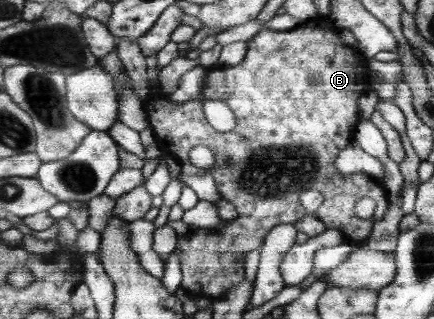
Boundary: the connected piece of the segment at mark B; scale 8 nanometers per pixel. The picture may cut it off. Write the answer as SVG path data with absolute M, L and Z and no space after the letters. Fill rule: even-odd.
M317 16L313 19L307 19L298 25L296 28L289 30L261 30L259 31L251 40L247 41L247 52L245 58L235 66L228 67L211 67L210 71L205 74L205 82L203 82L203 88L201 88L201 94L198 95L196 99L188 100L184 102L183 105L173 105L171 101L167 102L167 100L161 100L161 102L157 102L157 97L155 94L152 94L151 97L145 102L145 111L148 114L148 121L152 131L154 132L156 138L156 145L159 147L159 150L163 154L169 154L170 156L175 157L181 166L181 172L186 175L197 175L201 176L202 174L212 174L214 181L216 182L217 190L221 196L221 198L227 200L227 202L231 202L233 206L235 206L238 216L233 221L223 222L223 225L217 227L216 229L221 229L221 232L203 232L203 228L197 228L192 230L188 234L184 234L181 237L178 237L178 255L180 260L180 269L182 272L182 283L180 286L187 290L188 292L197 292L197 294L207 294L207 296L219 296L219 294L225 294L227 292L227 286L237 286L243 282L243 262L239 264L239 262L235 262L235 258L227 258L227 260L223 260L223 258L213 258L215 254L223 254L223 252L251 252L251 250L260 249L264 244L264 241L267 239L267 234L281 224L293 224L295 225L301 218L305 218L307 216L306 209L300 203L299 197L302 192L306 190L318 190L323 195L323 202L320 204L319 208L314 211L313 216L320 220L325 225L327 229L340 230L347 241L355 243L356 240L363 240L363 238L367 239L367 236L371 234L371 228L373 228L375 222L379 222L379 220L383 219L385 212L387 212L387 206L389 206L389 202L387 202L387 196L385 196L385 190L381 188L381 186L377 186L377 184L373 184L373 180L371 180L371 176L365 173L355 173L352 175L344 175L340 172L340 170L336 167L336 158L340 156L340 152L347 148L347 145L354 139L353 138L353 126L357 124L357 118L359 118L359 109L358 109L358 98L361 98L363 95L367 95L372 91L373 84L373 75L369 70L369 58L361 57L359 58L359 54L355 52L355 48L351 50L351 48L347 48L347 45L343 46L341 44L341 40L339 40L339 36L337 36L337 30L335 30L335 26L327 20L328 16ZM210 104L217 104L222 109L232 112L236 116L236 125L235 128L232 128L230 131L223 132L215 130L209 123L206 117L204 116L205 108ZM196 146L207 146L213 151L215 154L215 162L213 166L210 166L208 169L197 168L190 164L189 151L193 150ZM364 196L368 196L372 198L376 202L376 207L374 210L373 217L371 219L361 219L355 216L354 208L355 203ZM227 266L227 274L235 274L235 276L221 276L221 270Z

